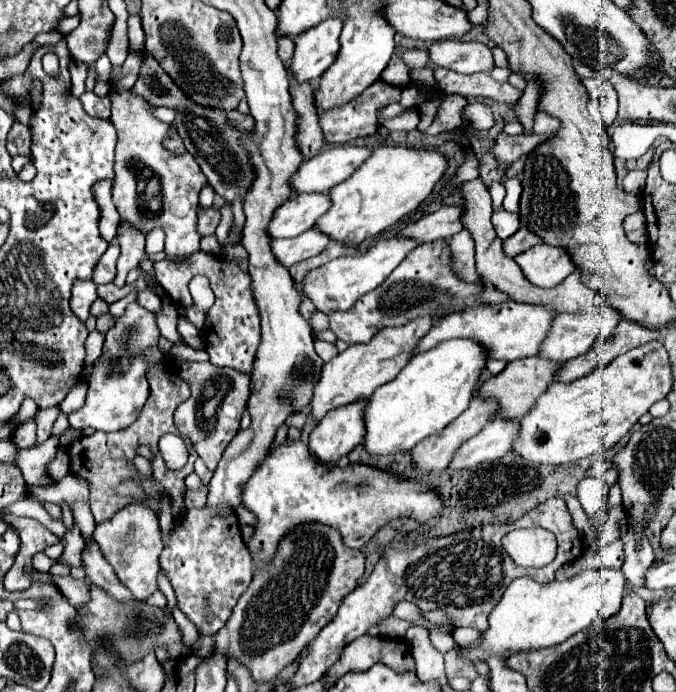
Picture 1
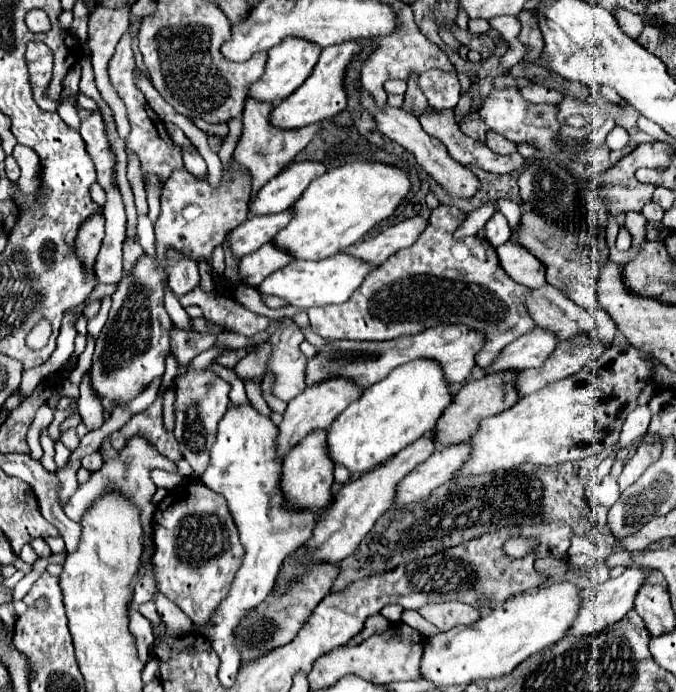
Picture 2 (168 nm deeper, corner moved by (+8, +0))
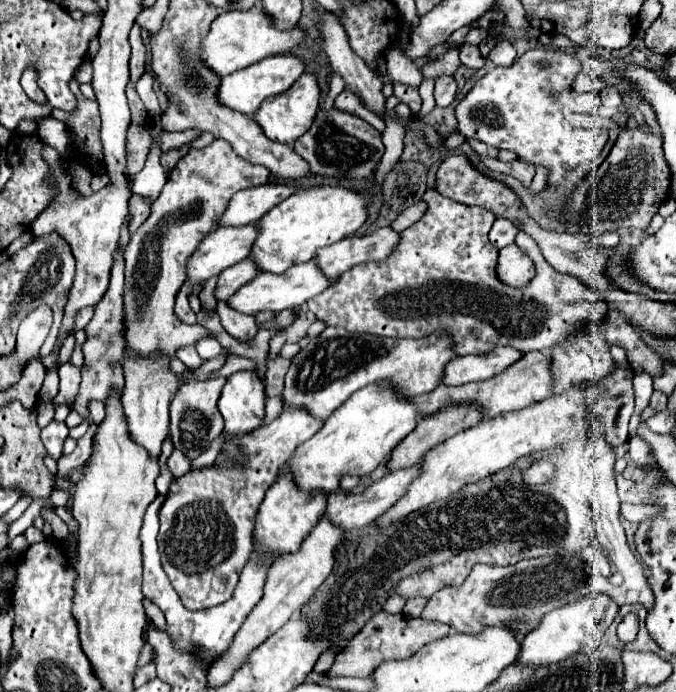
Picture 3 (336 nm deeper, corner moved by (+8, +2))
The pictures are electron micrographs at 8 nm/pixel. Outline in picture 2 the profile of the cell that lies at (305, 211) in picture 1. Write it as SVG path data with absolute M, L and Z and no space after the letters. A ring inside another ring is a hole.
M289 209L283 213L277 213L277 215L247 217L243 223L239 223L227 235L227 243L229 243L233 257L241 259L241 257L257 251L261 245L269 243L271 237L275 237L275 233L279 229L283 229L283 225L287 225L287 221L291 221Z

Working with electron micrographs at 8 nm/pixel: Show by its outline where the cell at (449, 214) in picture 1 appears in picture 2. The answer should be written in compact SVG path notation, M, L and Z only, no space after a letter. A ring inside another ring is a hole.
M423 217L405 219L403 223L397 223L397 225L381 231L379 235L375 235L371 239L363 239L363 241L351 245L349 249L343 249L341 253L379 267L391 255L395 255L399 249L413 245L415 239L419 237L419 233L425 229L425 225L427 223Z

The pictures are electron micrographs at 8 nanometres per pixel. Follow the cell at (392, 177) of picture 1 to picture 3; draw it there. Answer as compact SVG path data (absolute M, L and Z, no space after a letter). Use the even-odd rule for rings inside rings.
M317 185L299 189L257 221L261 233L253 243L251 259L261 271L271 273L283 273L295 263L305 263L315 257L317 249L355 235L369 215L369 205L371 201L363 193L343 185Z

